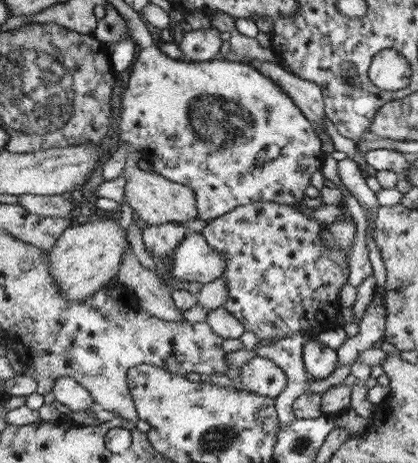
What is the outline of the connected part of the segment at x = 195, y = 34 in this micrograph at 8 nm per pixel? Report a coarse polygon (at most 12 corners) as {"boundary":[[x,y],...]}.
{"boundary":[[194,28],[178,48],[184,62],[210,62],[218,58],[220,30]]}

